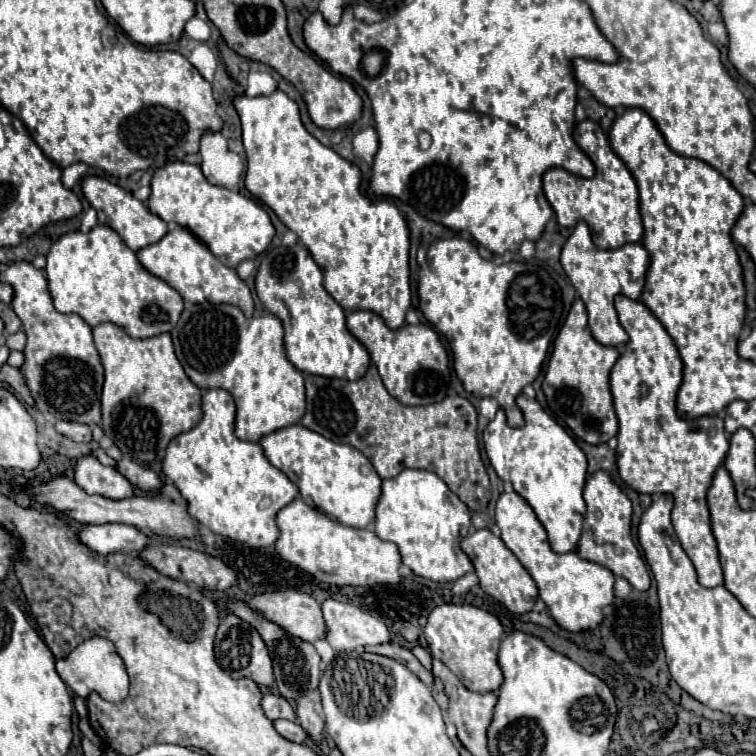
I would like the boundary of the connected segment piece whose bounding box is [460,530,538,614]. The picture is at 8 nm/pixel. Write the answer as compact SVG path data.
M474 530L470 536L462 540L460 546L472 560L480 578L480 586L486 594L494 596L514 614L526 614L534 608L534 602L538 598L538 586L526 572L526 568L520 564L520 560L504 546L504 542L498 536L494 536L490 530Z

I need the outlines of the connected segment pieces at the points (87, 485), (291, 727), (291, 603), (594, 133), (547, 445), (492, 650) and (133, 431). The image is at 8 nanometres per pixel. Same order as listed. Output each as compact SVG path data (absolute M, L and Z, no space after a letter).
M84 456L78 460L74 480L88 494L98 494L112 500L134 496L134 486L116 468L102 466L94 456Z
M276 720L274 728L290 742L296 744L304 744L308 740L308 734L302 730L302 726L298 722L290 722L290 720Z
M296 590L264 592L248 600L248 606L260 610L268 620L282 626L290 636L302 638L310 644L324 640L326 624L320 604L310 596Z
M584 120L576 124L574 130L576 142L596 166L594 178L570 176L562 168L550 168L544 174L544 194L552 204L558 224L566 228L574 228L580 220L584 220L592 232L592 240L602 250L620 248L628 242L640 242L642 238L642 218L638 210L638 186L634 176L628 172L626 164L612 150L608 136L594 120Z
M521 394L516 403L526 424L522 428L510 428L504 418L504 410L500 408L496 420L488 422L482 432L486 454L498 476L502 480L510 480L514 490L534 508L538 520L548 532L552 550L558 554L572 552L578 544L586 516L586 504L582 498L588 466L586 456L574 438L544 412L536 399Z
M442 604L436 606L427 618L423 635L428 643L432 656L440 659L452 674L472 692L496 692L502 682L502 670L498 666L498 646L504 628L500 620L469 604Z
M106 322L94 328L94 344L106 374L102 390L102 430L124 456L152 462L158 452L166 450L174 436L188 432L200 422L200 388L188 380L178 362L170 334L134 340L120 326Z

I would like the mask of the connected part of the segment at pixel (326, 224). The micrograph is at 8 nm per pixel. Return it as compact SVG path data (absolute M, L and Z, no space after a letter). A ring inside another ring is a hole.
M282 90L256 98L240 94L234 98L234 106L242 122L242 142L248 154L246 188L298 234L316 264L322 268L324 288L344 310L372 310L384 318L388 328L400 328L404 324L406 310L412 304L412 290L408 264L410 230L396 204L392 200L382 202L378 198L362 196L360 168L338 156L332 148L320 144L304 128L298 104Z

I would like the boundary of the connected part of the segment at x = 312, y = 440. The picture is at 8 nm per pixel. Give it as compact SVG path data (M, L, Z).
M302 424L264 436L260 446L264 448L266 458L300 488L300 496L308 506L314 506L316 510L336 518L340 524L352 528L368 528L368 524L374 522L374 510L382 494L382 478L358 448L332 442Z

